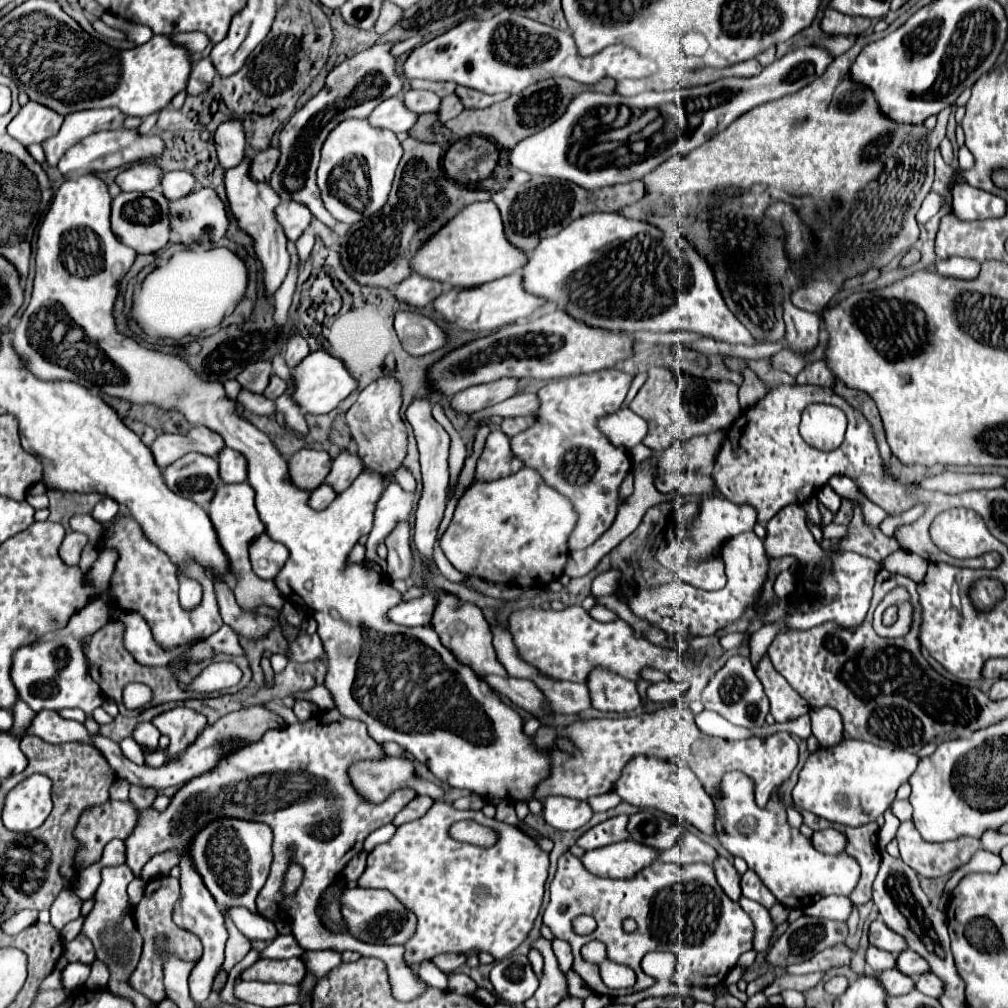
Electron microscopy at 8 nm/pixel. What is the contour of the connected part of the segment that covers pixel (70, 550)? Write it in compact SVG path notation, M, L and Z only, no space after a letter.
M67 533L67 537L63 539L63 547L59 549L59 555L65 559L67 565L77 565L79 563L79 555L81 555L81 549L85 547L87 543L87 535L85 533Z

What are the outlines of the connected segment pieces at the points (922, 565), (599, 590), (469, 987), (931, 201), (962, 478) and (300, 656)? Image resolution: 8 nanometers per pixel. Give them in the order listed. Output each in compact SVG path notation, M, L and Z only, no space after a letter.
M891 553L887 559L881 563L887 571L907 575L915 583L921 583L925 573L927 573L927 561L923 557L917 557L913 553Z
M607 569L603 573L599 573L595 579L593 579L591 585L592 594L595 597L603 597L607 595L615 594L615 591L621 585L621 571L617 569Z
M447 973L447 981L449 981L449 991L459 995L473 995L473 991L477 989L477 983L463 973Z
M929 193L929 195L925 197L921 209L917 211L917 223L919 223L919 225L927 223L927 221L939 211L939 207L941 207L941 197L935 195L935 193Z
M945 471L941 475L929 477L921 481L925 489L939 489L943 493L961 493L969 489L995 489L1005 487L1005 477L995 473L951 473Z
M303 635L299 637L299 641L289 645L289 659L297 661L297 663L305 663L305 661L321 661L325 659L325 649L323 643L319 639L319 635Z

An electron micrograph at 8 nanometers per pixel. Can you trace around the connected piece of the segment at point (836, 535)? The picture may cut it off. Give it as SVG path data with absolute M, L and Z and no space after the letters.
M829 523L829 525L823 527L821 531L823 531L825 539L843 539L843 537L847 535L847 527L843 527L843 525L835 525L835 523Z

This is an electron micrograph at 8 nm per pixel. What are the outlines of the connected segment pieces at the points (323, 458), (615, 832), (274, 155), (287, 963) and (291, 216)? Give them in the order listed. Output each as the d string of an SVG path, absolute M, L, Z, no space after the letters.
M311 447L301 449L289 459L291 479L299 489L317 489L331 469L331 457L327 451L317 451Z
M627 815L611 817L603 823L591 827L583 837L577 839L577 845L583 847L585 851L591 851L591 849L599 849L599 847L605 847L605 845L611 845L611 843L627 841L629 839L627 821L629 821Z
M269 147L269 149L265 149L265 151L255 153L253 163L251 163L251 177L253 177L255 181L269 181L271 173L273 173L277 161L279 161L279 155L281 155L281 153L279 153L279 149L275 149L275 147Z
M299 957L286 960L261 959L241 973L242 980L259 980L287 984L299 984L305 977L305 965Z
M281 201L279 209L275 211L277 211L277 221L283 225L283 231L291 241L297 241L313 219L311 211L299 201Z

